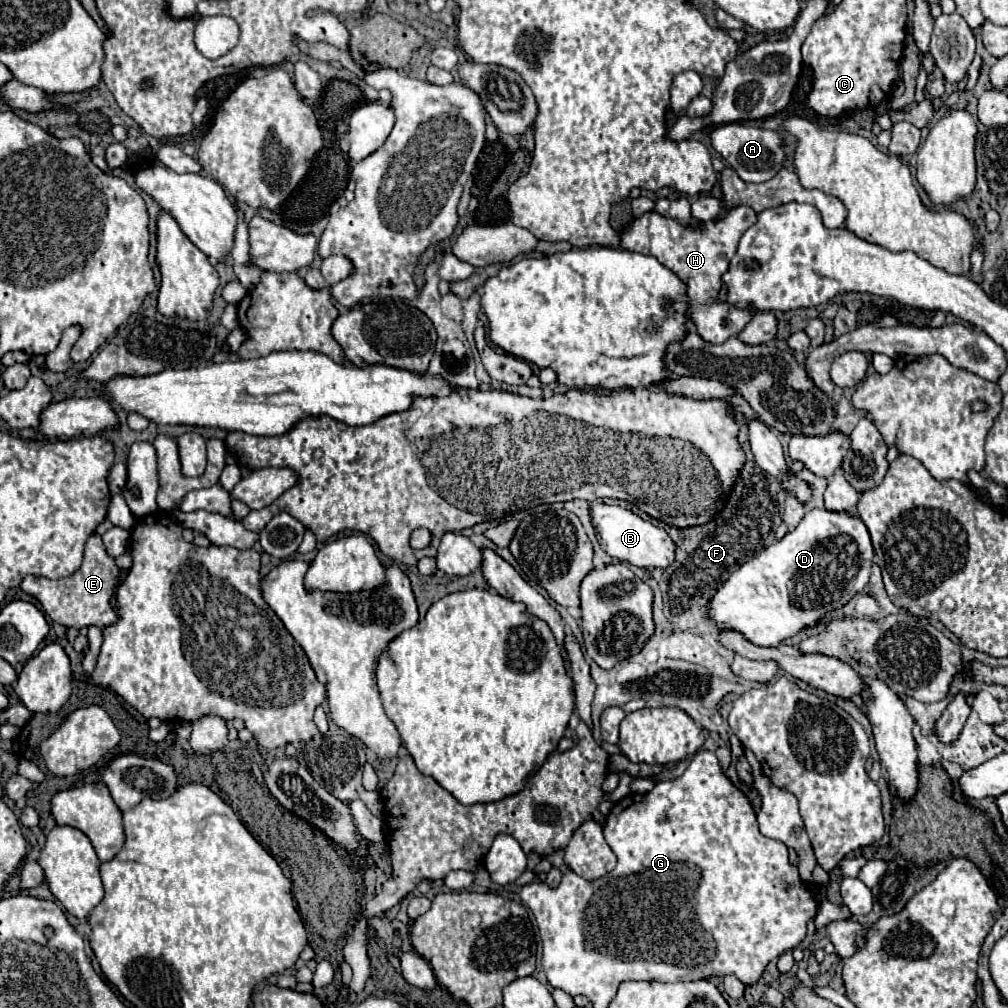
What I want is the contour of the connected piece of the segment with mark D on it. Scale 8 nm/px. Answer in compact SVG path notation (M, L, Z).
M811 509L797 529L731 573L707 601L705 619L715 631L735 629L755 645L775 647L859 593L869 583L873 555L871 537L859 515Z

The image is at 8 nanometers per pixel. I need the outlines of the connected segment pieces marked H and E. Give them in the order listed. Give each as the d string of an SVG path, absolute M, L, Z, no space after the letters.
M735 207L721 221L707 221L699 229L681 227L679 221L667 219L655 211L645 213L635 219L631 227L621 235L621 247L629 251L639 251L643 255L657 257L667 269L671 269L685 285L691 301L689 317L703 341L711 345L721 345L729 337L737 337L745 325L751 321L753 311L737 309L727 303L717 303L717 293L721 289L721 275L729 269L729 261L737 251L741 235L757 221L757 213L751 207Z
M91 535L87 545L85 545L85 557L81 567L63 579L47 579L47 577L35 577L35 575L27 575L21 583L21 589L35 597L41 607L45 609L45 613L55 621L61 623L65 627L99 627L101 631L107 625L113 625L119 615L115 613L111 599L115 595L115 589L119 585L119 567L115 565L115 559L105 551L105 545L101 541L99 535Z

